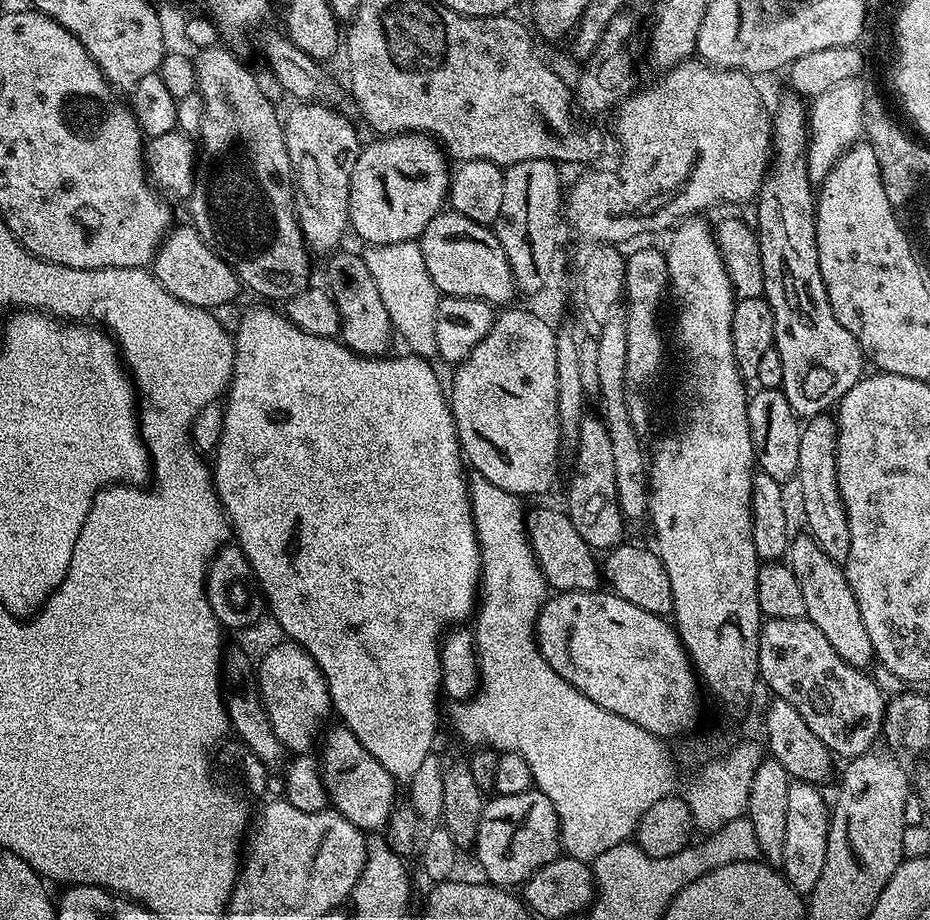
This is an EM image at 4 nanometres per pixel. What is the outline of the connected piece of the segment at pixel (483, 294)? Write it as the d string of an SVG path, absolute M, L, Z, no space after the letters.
M441 210L424 227L418 243L422 258L426 258L426 270L430 270L430 278L434 278L434 286L441 294L485 300L493 306L507 305L511 301L508 299L517 295L510 262L489 225L470 222L470 218L462 218L462 214L451 210Z

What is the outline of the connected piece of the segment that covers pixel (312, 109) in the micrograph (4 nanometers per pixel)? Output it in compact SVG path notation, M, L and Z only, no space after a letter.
M300 102L283 117L284 141L290 154L294 207L298 226L309 253L332 254L341 247L344 231L349 231L350 178L362 147L356 128L336 106Z

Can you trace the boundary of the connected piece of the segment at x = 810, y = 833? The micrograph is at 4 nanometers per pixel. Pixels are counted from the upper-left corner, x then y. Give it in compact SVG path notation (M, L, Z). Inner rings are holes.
M792 780L786 806L786 846L782 875L790 887L798 893L810 894L822 878L822 866L826 866L826 842L828 841L829 801L824 801L821 789L805 780Z

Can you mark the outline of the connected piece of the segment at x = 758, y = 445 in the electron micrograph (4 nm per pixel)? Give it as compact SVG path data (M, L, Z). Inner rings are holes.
M778 388L753 391L748 402L748 421L755 467L770 474L770 478L774 478L774 482L779 484L787 485L788 480L795 481L802 420L790 406L784 391Z

